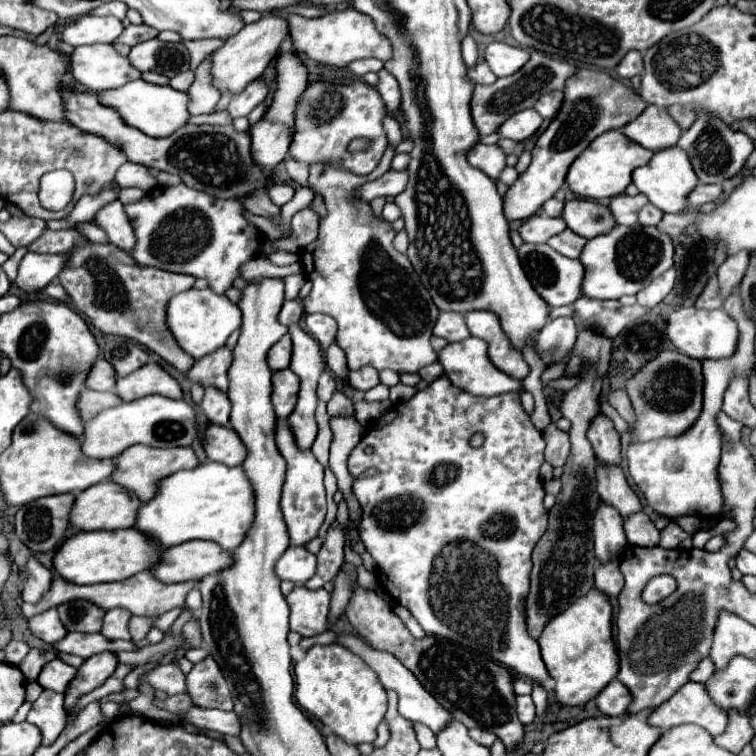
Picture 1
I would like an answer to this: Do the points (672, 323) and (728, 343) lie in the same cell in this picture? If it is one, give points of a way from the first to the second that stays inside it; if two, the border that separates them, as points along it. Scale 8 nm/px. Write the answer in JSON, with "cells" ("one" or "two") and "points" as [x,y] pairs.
{"cells":"one","points":[[700,329]]}

